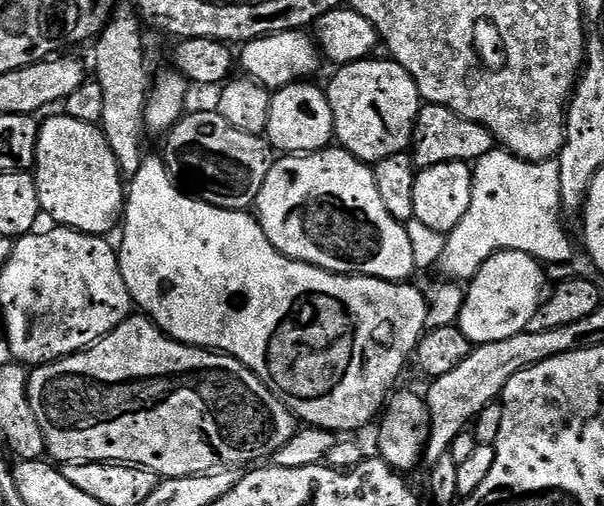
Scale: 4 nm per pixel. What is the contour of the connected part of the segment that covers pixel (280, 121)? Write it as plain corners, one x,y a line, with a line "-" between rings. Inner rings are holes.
311,81
291,82
273,93
270,100
270,120
266,122
264,134
273,151
284,156
313,154
329,149
333,145
336,129
334,112
323,89
311,86
-
280,150
280,151
279,151

